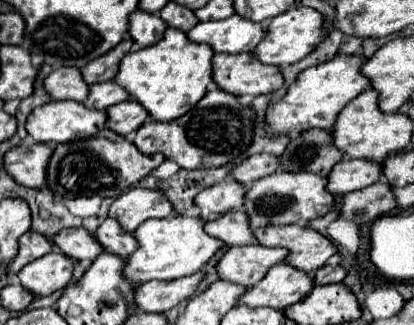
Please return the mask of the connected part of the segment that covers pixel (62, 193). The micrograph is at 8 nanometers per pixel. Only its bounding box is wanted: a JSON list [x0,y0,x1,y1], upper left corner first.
[46,136,162,200]

